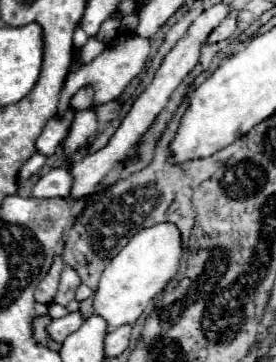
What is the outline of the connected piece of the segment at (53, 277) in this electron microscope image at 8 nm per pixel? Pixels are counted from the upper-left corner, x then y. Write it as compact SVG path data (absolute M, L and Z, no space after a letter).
M57 255L55 257L55 261L53 261L53 265L51 265L51 269L49 269L49 273L45 275L45 279L39 283L39 287L37 287L37 303L43 303L43 305L49 305L51 301L53 301L53 297L55 297L55 293L57 293L57 285L59 285L59 275L61 275L61 271L63 271L63 259Z

